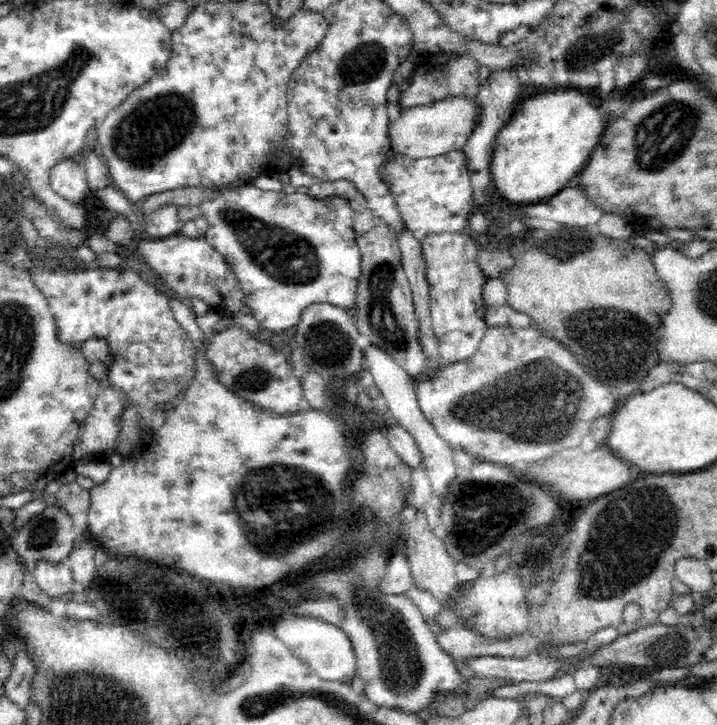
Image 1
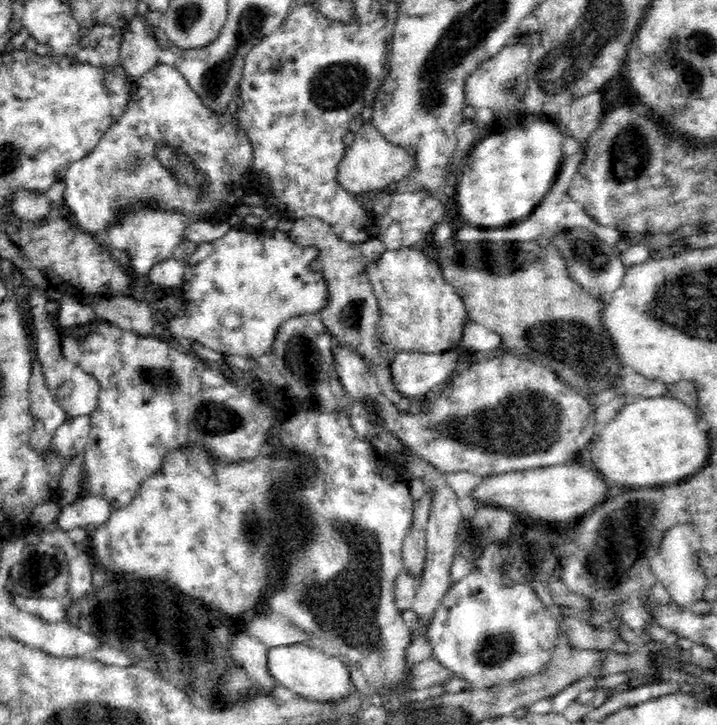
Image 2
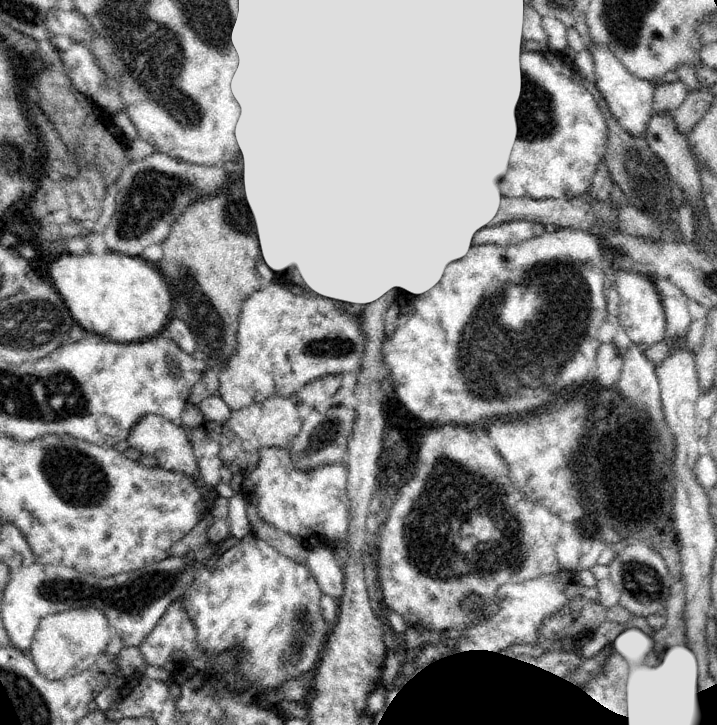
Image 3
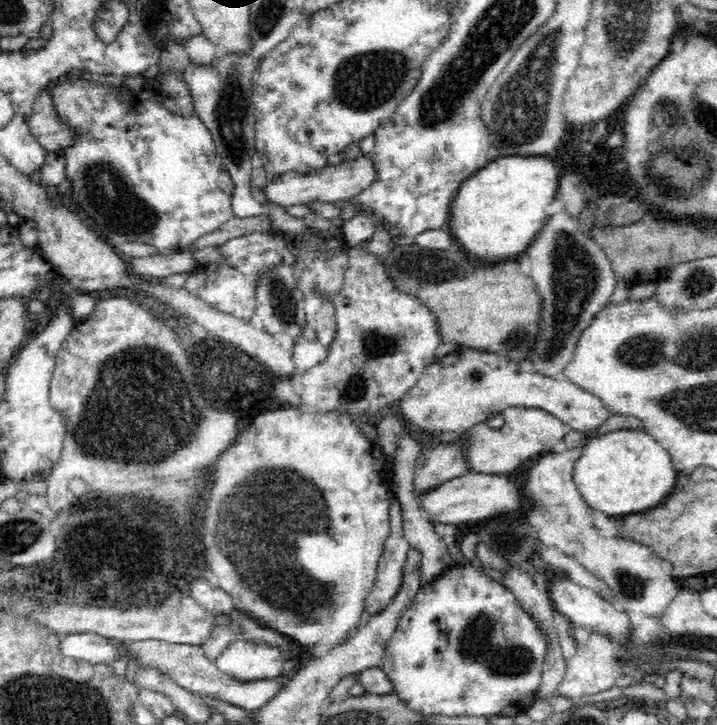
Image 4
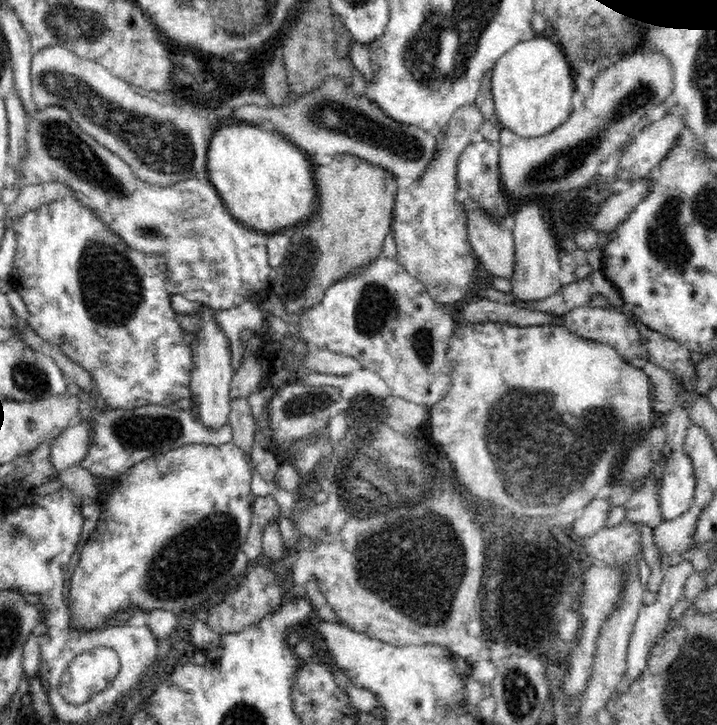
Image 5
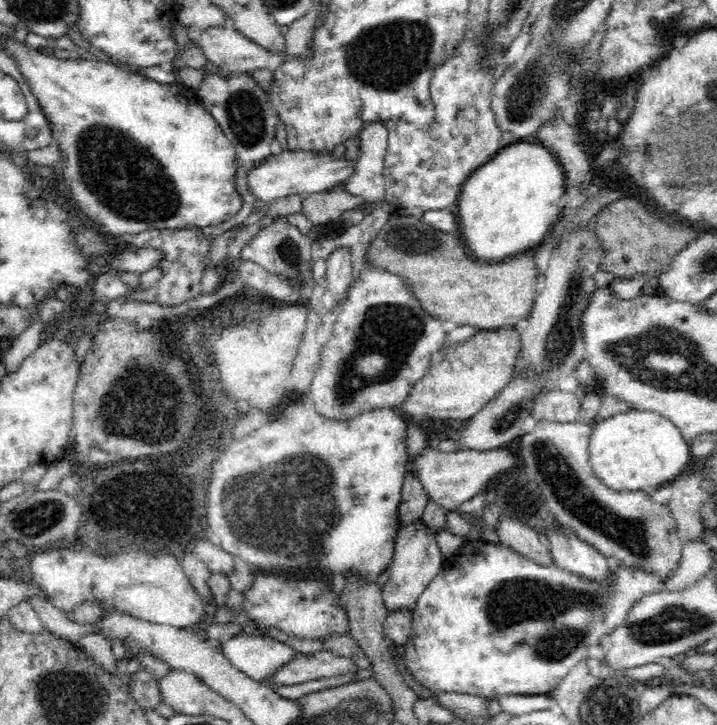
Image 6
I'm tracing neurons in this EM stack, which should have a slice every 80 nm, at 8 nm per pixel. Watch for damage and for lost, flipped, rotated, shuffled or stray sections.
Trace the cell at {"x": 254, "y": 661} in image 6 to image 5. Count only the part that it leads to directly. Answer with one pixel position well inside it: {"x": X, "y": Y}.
{"x": 676, "y": 487}

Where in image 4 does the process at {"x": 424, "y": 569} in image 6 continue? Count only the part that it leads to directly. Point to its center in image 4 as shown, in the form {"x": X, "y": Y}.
{"x": 389, "y": 581}

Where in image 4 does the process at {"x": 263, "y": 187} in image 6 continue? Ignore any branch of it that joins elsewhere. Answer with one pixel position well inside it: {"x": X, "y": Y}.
{"x": 340, "y": 183}

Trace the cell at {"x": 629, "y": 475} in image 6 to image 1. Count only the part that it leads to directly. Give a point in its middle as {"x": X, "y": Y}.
{"x": 673, "y": 430}

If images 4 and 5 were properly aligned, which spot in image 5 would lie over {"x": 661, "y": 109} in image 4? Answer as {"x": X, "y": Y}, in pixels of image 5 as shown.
{"x": 175, "y": 2}

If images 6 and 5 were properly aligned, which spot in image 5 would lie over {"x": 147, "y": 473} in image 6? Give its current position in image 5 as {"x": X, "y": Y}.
{"x": 489, "y": 580}

